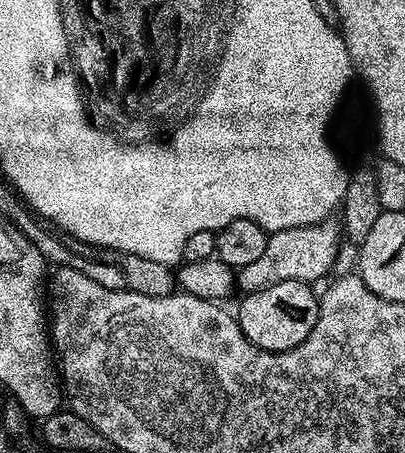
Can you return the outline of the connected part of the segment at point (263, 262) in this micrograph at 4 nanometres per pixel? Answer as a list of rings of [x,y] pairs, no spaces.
[[[334,219],[270,233],[265,242],[264,252],[251,265],[238,269],[238,291],[246,294],[265,290],[265,286],[277,286],[277,282],[314,285],[315,280],[321,279],[322,276],[332,275],[340,245],[341,228]]]

